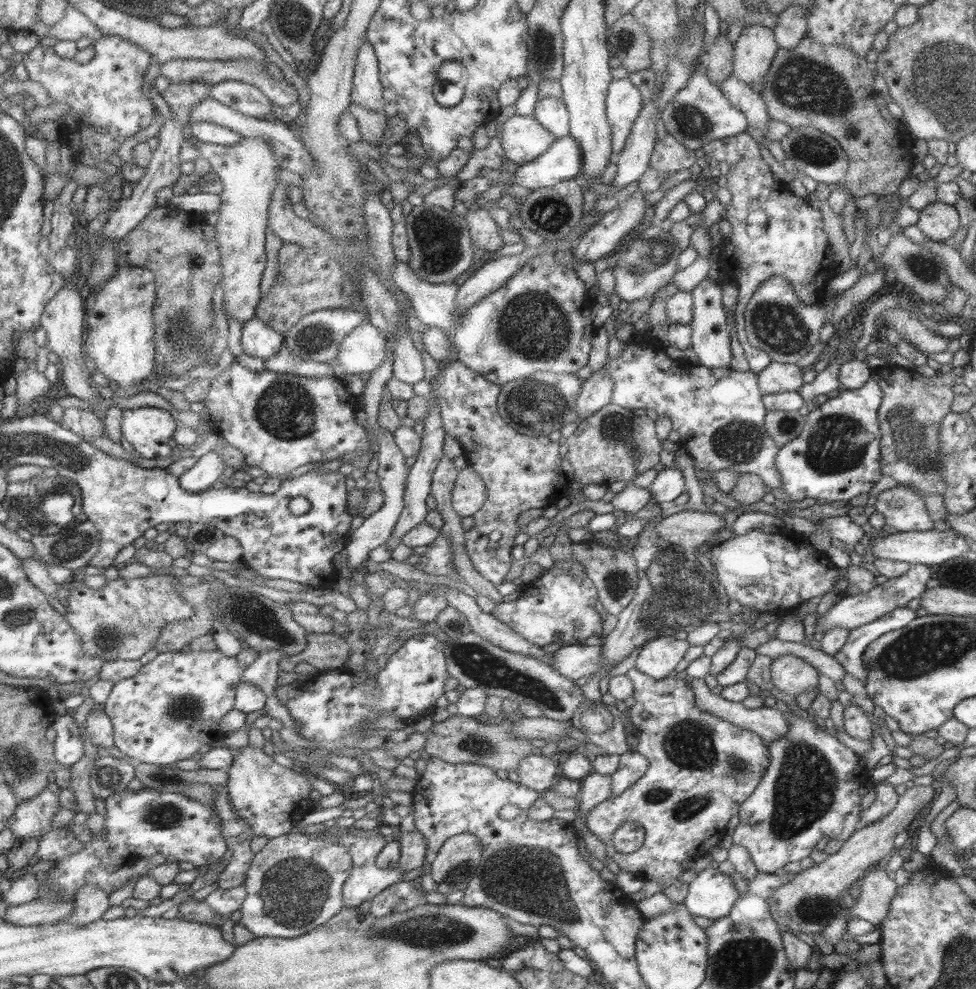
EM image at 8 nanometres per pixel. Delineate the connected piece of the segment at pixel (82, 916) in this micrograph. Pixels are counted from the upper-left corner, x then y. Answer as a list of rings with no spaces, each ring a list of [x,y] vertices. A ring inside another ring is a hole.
[[[89,884],[77,888],[73,901],[72,913],[56,924],[71,923],[83,926],[101,918],[103,912],[109,908],[108,894]]]

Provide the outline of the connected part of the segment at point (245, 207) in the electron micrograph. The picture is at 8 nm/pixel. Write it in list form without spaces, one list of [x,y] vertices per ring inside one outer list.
[[[262,136],[242,137],[239,142],[229,146],[221,146],[198,141],[195,145],[209,164],[209,170],[214,172],[222,182],[223,190],[220,194],[219,217],[215,223],[215,238],[218,242],[220,267],[222,268],[223,311],[226,318],[237,321],[241,326],[247,319],[255,317],[255,308],[260,302],[259,285],[264,270],[266,256],[263,251],[265,228],[268,223],[268,204],[273,189],[276,187],[276,169],[278,162],[274,157],[271,143]]]

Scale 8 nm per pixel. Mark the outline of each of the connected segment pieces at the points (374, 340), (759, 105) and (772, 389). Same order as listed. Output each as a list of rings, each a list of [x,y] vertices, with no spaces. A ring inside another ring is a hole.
[[[369,322],[357,326],[341,341],[334,365],[340,374],[373,372],[385,360],[385,338]]]
[[[733,74],[723,79],[718,87],[727,102],[744,114],[747,124],[758,128],[764,134],[766,122],[771,118],[767,114],[760,93],[753,91],[750,86],[735,78]]]
[[[769,361],[769,364],[758,372],[758,385],[763,393],[781,394],[785,391],[797,391],[802,387],[803,368],[795,363]]]

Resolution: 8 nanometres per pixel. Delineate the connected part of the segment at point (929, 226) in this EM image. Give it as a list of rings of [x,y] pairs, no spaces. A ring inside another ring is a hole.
[[[935,201],[919,211],[916,225],[929,240],[940,242],[953,236],[960,220],[954,205]]]

